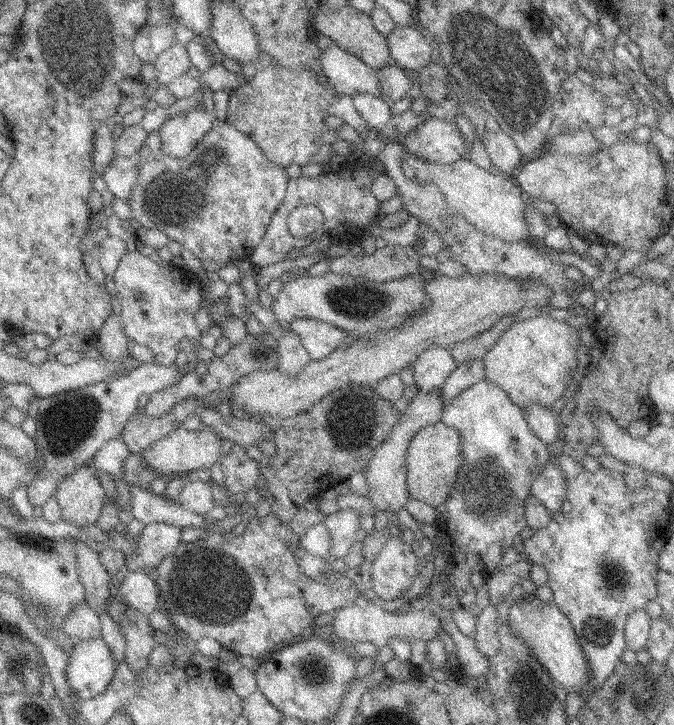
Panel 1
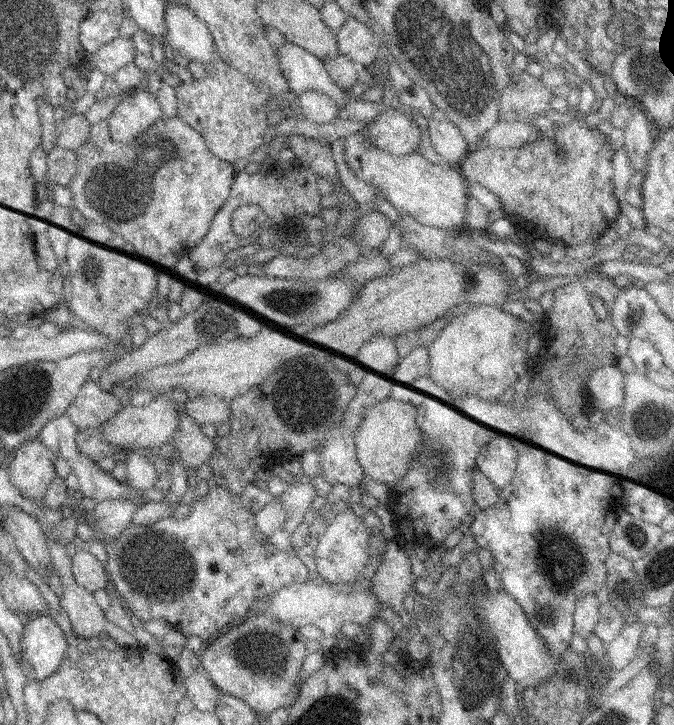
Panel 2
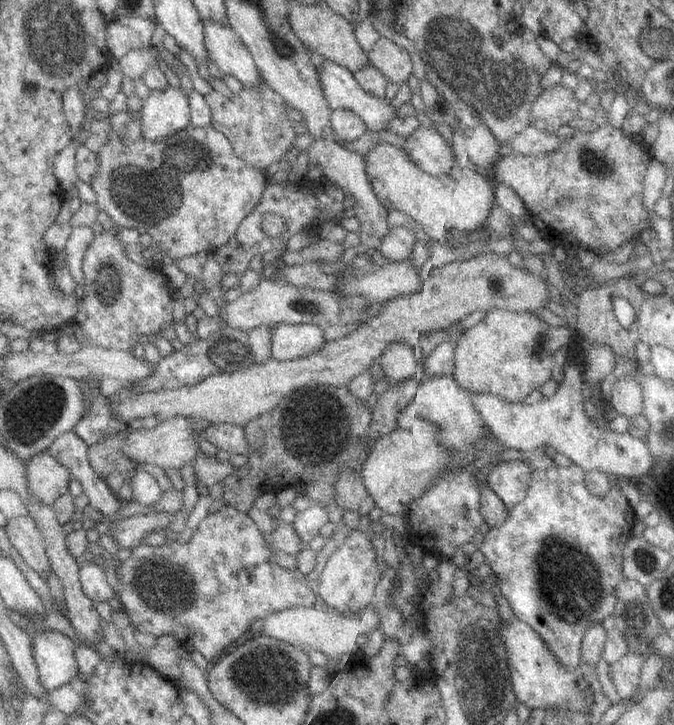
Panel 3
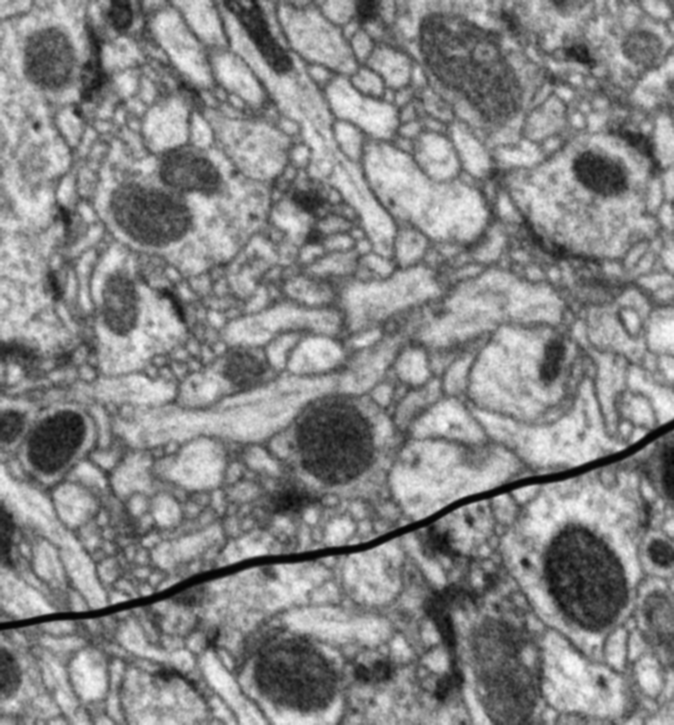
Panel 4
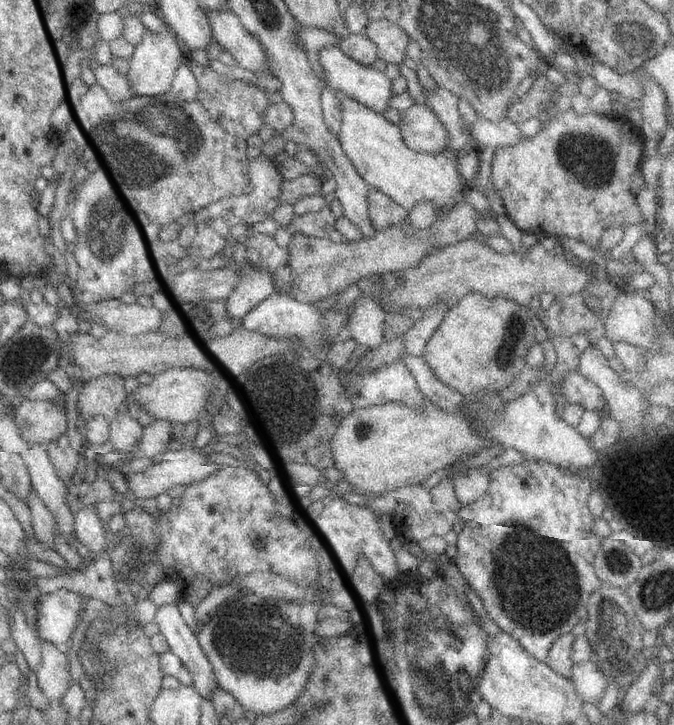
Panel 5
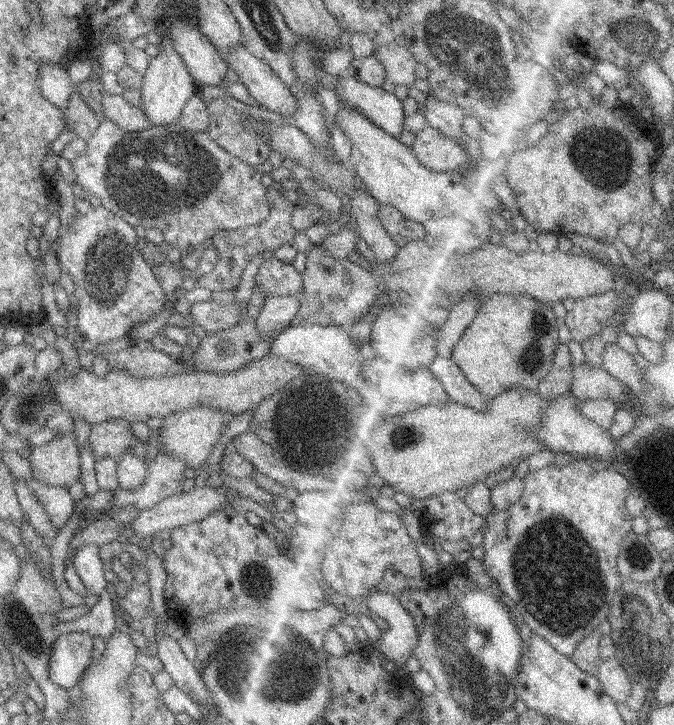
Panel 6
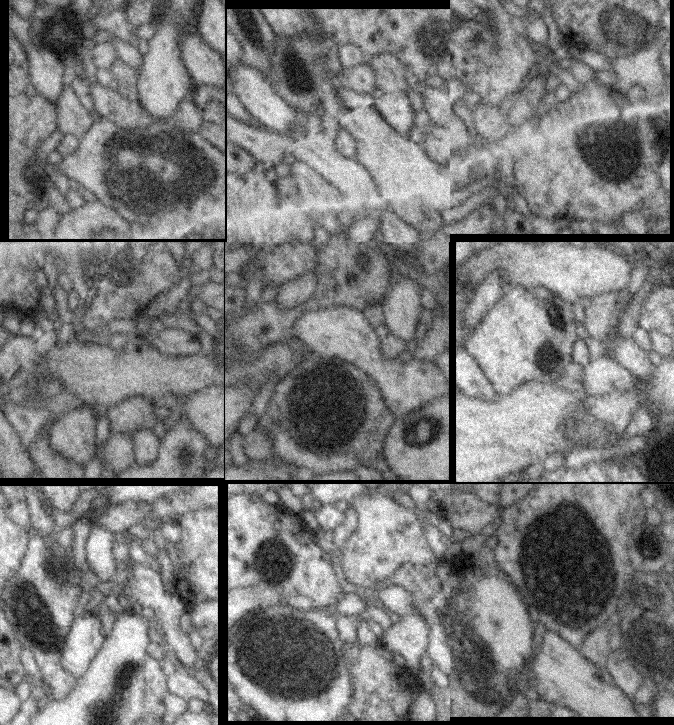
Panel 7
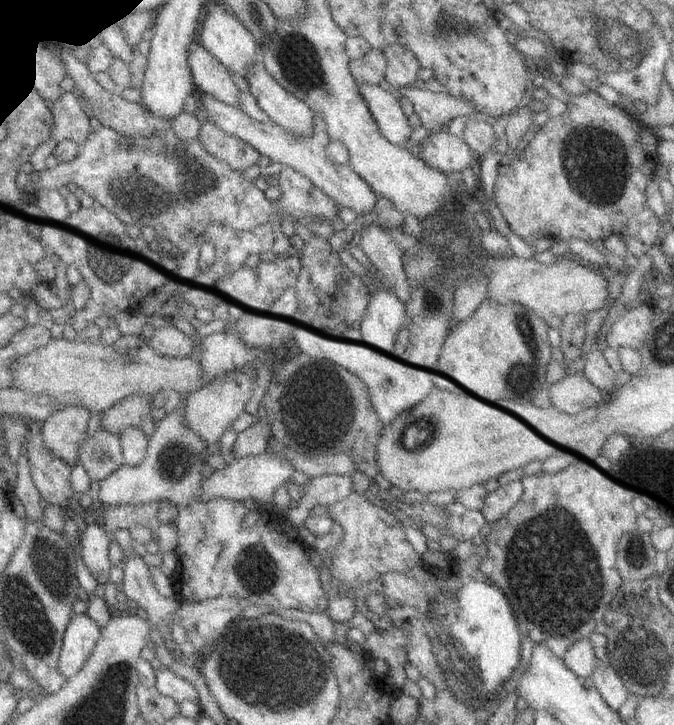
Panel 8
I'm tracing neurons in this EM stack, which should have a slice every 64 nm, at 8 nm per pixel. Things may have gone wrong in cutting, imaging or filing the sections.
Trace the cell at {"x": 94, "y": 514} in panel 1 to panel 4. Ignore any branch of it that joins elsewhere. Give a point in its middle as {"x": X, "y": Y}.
{"x": 74, "y": 504}

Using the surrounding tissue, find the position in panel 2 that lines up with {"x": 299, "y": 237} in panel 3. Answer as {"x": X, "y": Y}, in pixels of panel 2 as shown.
{"x": 270, "y": 231}

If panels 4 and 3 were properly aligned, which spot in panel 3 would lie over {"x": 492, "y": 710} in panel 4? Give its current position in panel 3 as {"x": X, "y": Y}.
{"x": 463, "y": 703}

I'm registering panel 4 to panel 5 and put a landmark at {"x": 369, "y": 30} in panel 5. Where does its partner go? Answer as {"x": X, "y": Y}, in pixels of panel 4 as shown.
{"x": 374, "y": 60}

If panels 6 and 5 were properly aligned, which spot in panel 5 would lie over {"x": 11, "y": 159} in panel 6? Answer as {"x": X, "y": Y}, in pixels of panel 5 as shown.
{"x": 15, "y": 110}

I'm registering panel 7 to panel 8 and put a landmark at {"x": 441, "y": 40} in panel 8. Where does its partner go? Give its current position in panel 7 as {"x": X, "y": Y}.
{"x": 431, "y": 49}

